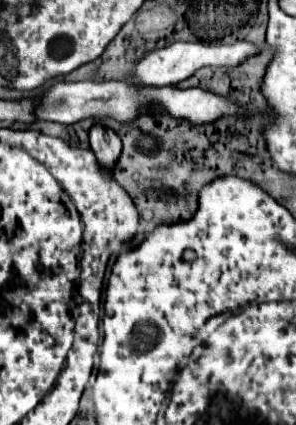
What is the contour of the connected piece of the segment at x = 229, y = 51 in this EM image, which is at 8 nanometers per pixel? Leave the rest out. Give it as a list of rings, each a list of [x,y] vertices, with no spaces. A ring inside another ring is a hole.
[[[237,41],[233,45],[213,45],[213,47],[203,45],[203,43],[173,43],[169,47],[147,53],[135,67],[135,77],[145,85],[157,85],[157,87],[175,85],[177,81],[183,81],[185,77],[193,75],[193,71],[197,71],[205,65],[217,65],[217,67],[239,65],[239,61],[245,61],[247,57],[251,57],[255,53],[257,53],[257,49],[245,41]]]

